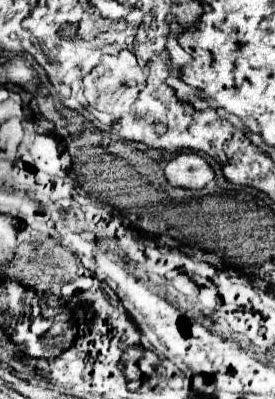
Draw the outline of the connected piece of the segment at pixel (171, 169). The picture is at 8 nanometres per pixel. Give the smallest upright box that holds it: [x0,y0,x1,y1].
[164,153,214,191]

